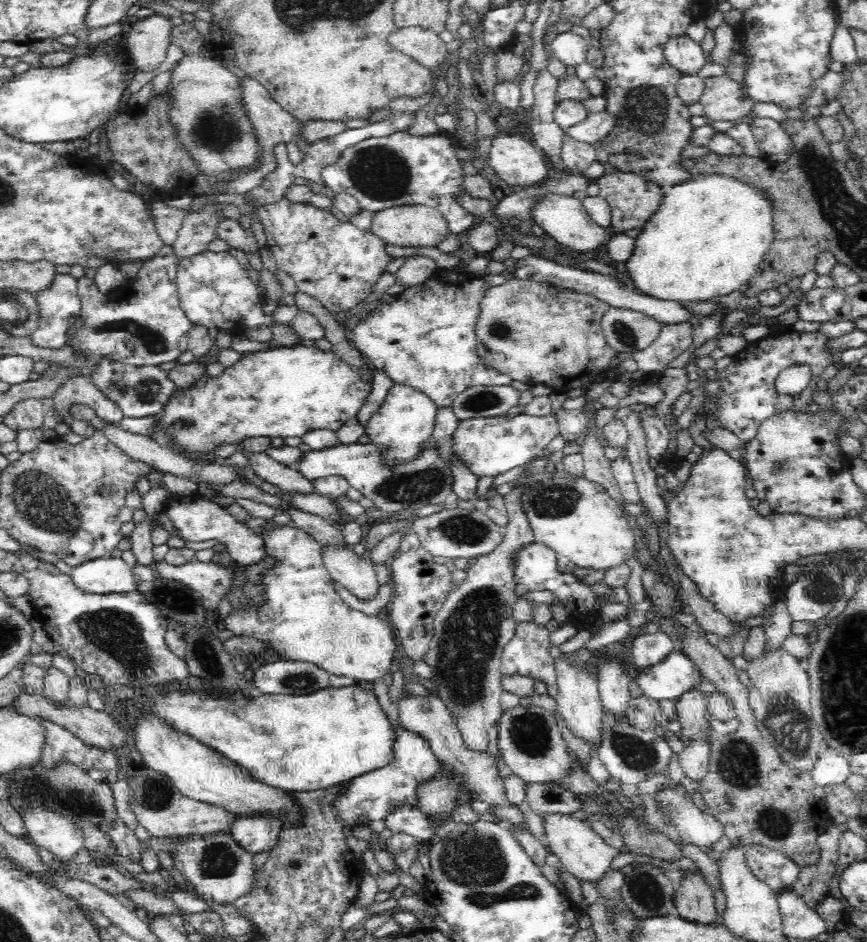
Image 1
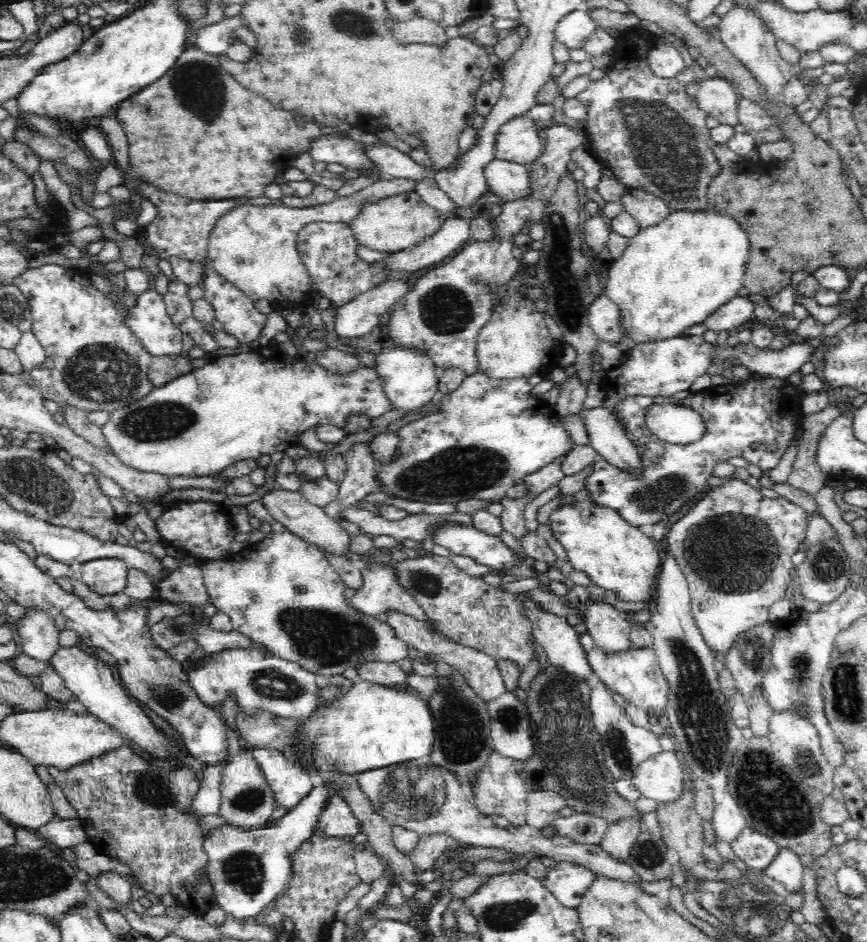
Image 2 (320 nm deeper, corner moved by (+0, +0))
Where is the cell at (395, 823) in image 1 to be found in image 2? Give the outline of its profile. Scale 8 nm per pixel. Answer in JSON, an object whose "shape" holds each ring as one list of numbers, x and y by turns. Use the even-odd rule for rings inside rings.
{"shape":[[340,796,333,797,329,808,317,822,315,832,320,835,332,835,334,838,352,838,361,832,360,823,354,818,354,810,350,808,349,800]]}

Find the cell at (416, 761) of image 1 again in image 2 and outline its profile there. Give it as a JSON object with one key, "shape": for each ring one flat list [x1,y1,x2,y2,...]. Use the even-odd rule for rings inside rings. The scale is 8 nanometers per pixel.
{"shape":[[324,782,286,816,264,828,246,830,224,824,209,832,203,842,203,852,208,857,204,873,211,883,215,900,227,916,256,920,270,902,284,894,292,874,291,852,315,833,322,813,329,808,331,799,340,793,333,784]]}

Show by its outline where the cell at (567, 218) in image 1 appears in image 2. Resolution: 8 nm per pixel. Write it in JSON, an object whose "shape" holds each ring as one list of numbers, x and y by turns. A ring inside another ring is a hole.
{"shape":[[494,158,483,170,489,192,505,198,506,202,532,197,528,168,526,164]]}

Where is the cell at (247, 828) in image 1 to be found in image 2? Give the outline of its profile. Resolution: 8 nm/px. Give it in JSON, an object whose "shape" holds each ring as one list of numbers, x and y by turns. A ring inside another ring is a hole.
{"shape":[[250,748,267,783,276,808,294,809,314,789,307,774,302,773,286,751]]}

